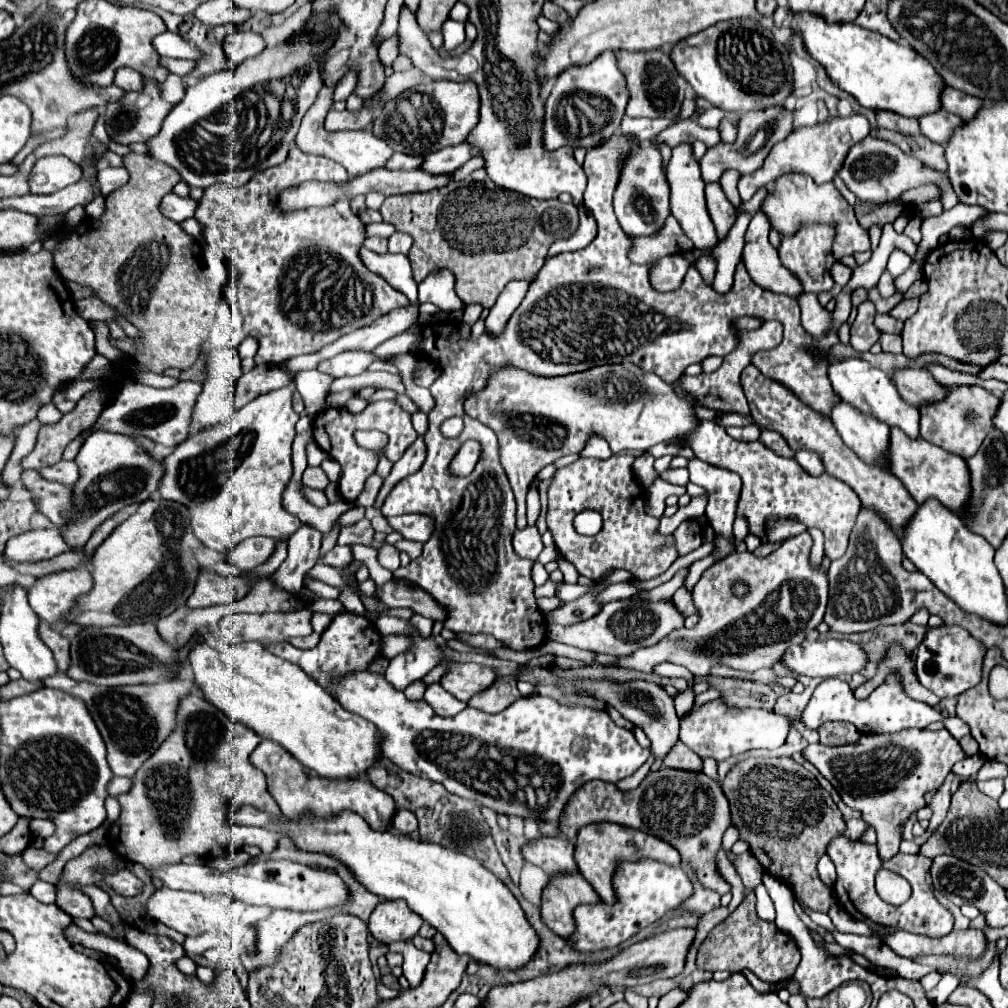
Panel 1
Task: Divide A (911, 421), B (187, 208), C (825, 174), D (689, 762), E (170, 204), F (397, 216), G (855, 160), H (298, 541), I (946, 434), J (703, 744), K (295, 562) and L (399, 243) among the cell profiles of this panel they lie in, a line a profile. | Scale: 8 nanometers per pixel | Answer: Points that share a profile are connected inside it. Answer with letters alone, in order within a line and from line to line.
A
B E
C
D
F
G
H K
I
J
L

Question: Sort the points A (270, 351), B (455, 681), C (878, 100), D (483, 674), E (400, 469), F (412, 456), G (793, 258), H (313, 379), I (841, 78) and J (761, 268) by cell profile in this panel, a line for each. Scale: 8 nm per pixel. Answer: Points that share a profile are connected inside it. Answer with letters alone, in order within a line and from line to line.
A
B D
C I
E F
G
H
J

